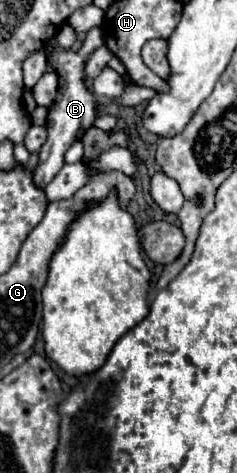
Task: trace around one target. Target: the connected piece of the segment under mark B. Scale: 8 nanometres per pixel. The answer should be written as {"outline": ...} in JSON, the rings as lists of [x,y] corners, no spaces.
{"outline":[[[95,26],[91,28],[87,34],[85,34],[85,40],[83,40],[83,46],[73,52],[73,50],[61,50],[57,46],[53,46],[53,42],[47,44],[47,60],[49,64],[55,68],[57,76],[59,76],[59,96],[55,98],[55,102],[49,106],[49,116],[47,116],[47,140],[45,144],[41,146],[39,150],[39,164],[35,168],[35,184],[39,188],[45,188],[53,176],[61,170],[61,166],[65,164],[63,162],[63,154],[65,150],[83,136],[83,132],[87,128],[93,126],[93,122],[97,120],[97,106],[99,106],[99,100],[97,96],[91,92],[91,88],[85,84],[85,64],[89,60],[89,56],[105,44],[105,38],[103,38],[103,30],[101,26]]]}

